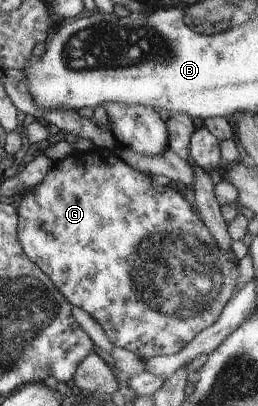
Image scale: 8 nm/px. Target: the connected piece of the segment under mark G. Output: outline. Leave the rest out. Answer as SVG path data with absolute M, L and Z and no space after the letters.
M95 147L84 152L75 151L70 156L54 163L36 188L30 188L28 192L20 194L17 224L19 225L17 237L21 241L22 252L26 254L26 258L48 276L52 284L73 307L81 308L90 314L102 327L104 336L113 346L129 350L144 361L155 356L168 356L179 352L195 335L198 335L198 332L204 331L218 319L224 306L237 290L238 260L234 258L232 252L229 255L219 248L215 238L210 235L209 229L202 223L194 208L188 205L178 191L169 185L158 185L148 174L136 172L126 162L120 160L111 149Z

